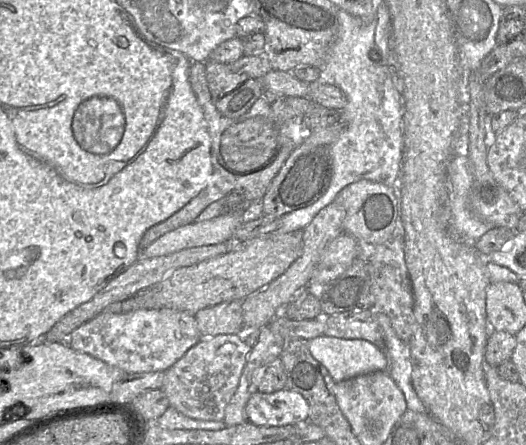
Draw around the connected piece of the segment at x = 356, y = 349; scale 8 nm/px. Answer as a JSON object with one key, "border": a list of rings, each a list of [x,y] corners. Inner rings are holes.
{"border":[[[320,335],[308,341],[312,356],[322,364],[335,382],[358,375],[384,371],[387,360],[372,343]]]}

